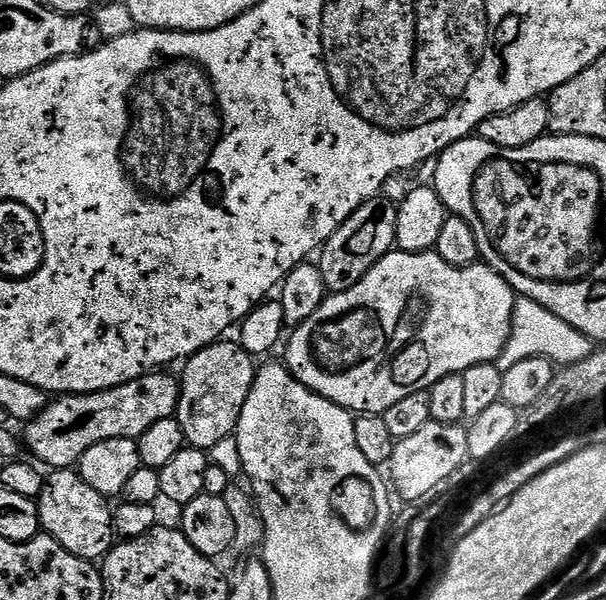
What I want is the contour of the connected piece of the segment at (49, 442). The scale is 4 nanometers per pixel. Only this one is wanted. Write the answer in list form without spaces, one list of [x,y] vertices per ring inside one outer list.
[[[153,372],[150,374],[143,374],[140,378],[135,378],[130,380],[126,384],[122,384],[118,388],[113,390],[103,390],[102,392],[94,392],[93,394],[66,394],[60,397],[57,397],[55,400],[49,401],[48,405],[36,418],[33,418],[27,423],[23,428],[24,434],[22,433],[22,442],[26,447],[26,450],[29,450],[33,454],[35,461],[37,463],[45,462],[48,465],[48,468],[72,468],[79,463],[80,457],[85,454],[90,448],[94,448],[94,444],[102,444],[102,440],[118,440],[119,438],[134,438],[139,440],[144,433],[150,428],[154,428],[154,424],[158,424],[158,420],[166,420],[167,418],[175,418],[176,409],[180,407],[180,379],[179,377],[173,376],[171,378],[168,375],[168,372]]]

